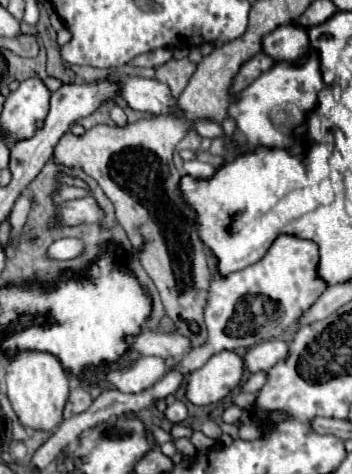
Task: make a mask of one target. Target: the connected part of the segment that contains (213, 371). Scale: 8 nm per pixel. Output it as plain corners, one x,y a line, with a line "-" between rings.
234,352
214,354
202,368
190,372
186,384
186,398
196,406
222,402
244,376
242,358

